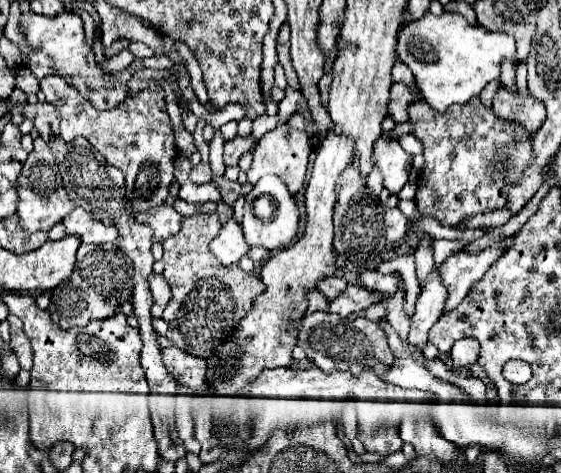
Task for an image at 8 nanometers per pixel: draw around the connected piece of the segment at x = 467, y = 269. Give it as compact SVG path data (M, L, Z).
M508 237L502 239L500 243L492 243L488 249L476 255L464 255L464 253L450 255L438 267L440 279L448 291L448 299L444 303L442 313L450 313L452 309L458 307L458 303L468 295L470 287L486 273L486 269L494 263L494 257L498 257L498 253L506 249L506 245L510 245Z

